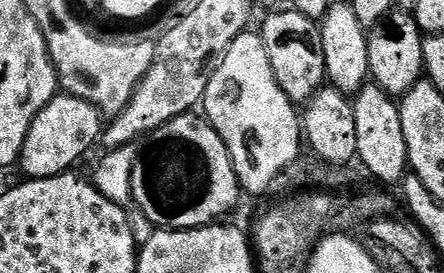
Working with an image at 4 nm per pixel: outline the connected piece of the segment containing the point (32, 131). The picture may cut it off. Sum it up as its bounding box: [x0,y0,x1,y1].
[21,95,101,178]

